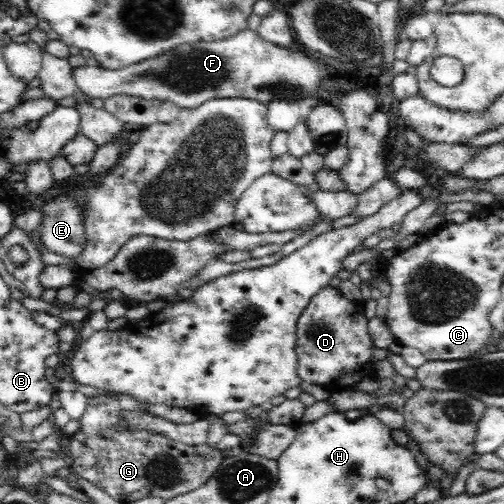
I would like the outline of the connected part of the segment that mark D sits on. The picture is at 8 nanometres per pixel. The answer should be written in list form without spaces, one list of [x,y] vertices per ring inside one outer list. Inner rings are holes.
[[[331,286],[322,289],[310,300],[309,306],[299,317],[297,326],[296,353],[298,354],[298,374],[304,382],[311,382],[316,386],[326,386],[334,390],[349,388],[360,382],[366,376],[376,376],[374,362],[371,357],[373,347],[372,336],[368,333],[368,318],[362,313],[362,303],[349,302],[339,288]]]

